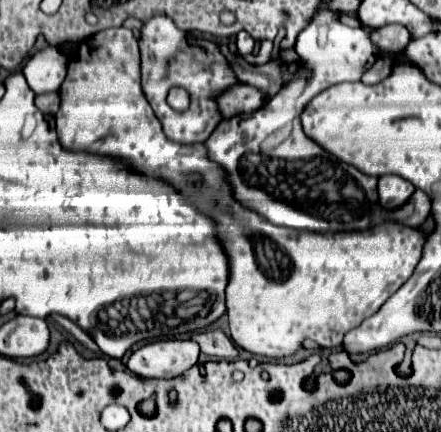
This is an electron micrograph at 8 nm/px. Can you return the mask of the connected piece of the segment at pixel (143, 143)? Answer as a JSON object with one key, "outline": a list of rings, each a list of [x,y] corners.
{"outline":[[[125,27],[99,31],[77,45],[75,57],[69,63],[67,77],[61,85],[63,103],[57,113],[57,137],[63,149],[111,157],[141,175],[161,179],[177,193],[185,195],[205,217],[215,223],[217,239],[223,245],[229,265],[225,293],[231,339],[239,347],[267,359],[293,355],[305,337],[313,339],[319,347],[339,347],[349,329],[355,329],[363,323],[363,319],[377,313],[379,307],[407,281],[407,277],[411,277],[415,263],[419,263],[425,237],[419,233],[419,229],[395,221],[383,221],[363,231],[299,231],[277,227],[255,211],[245,209],[233,197],[227,171],[209,159],[205,143],[183,145],[165,137],[159,119],[143,95],[139,67],[141,59],[137,39]]]}

